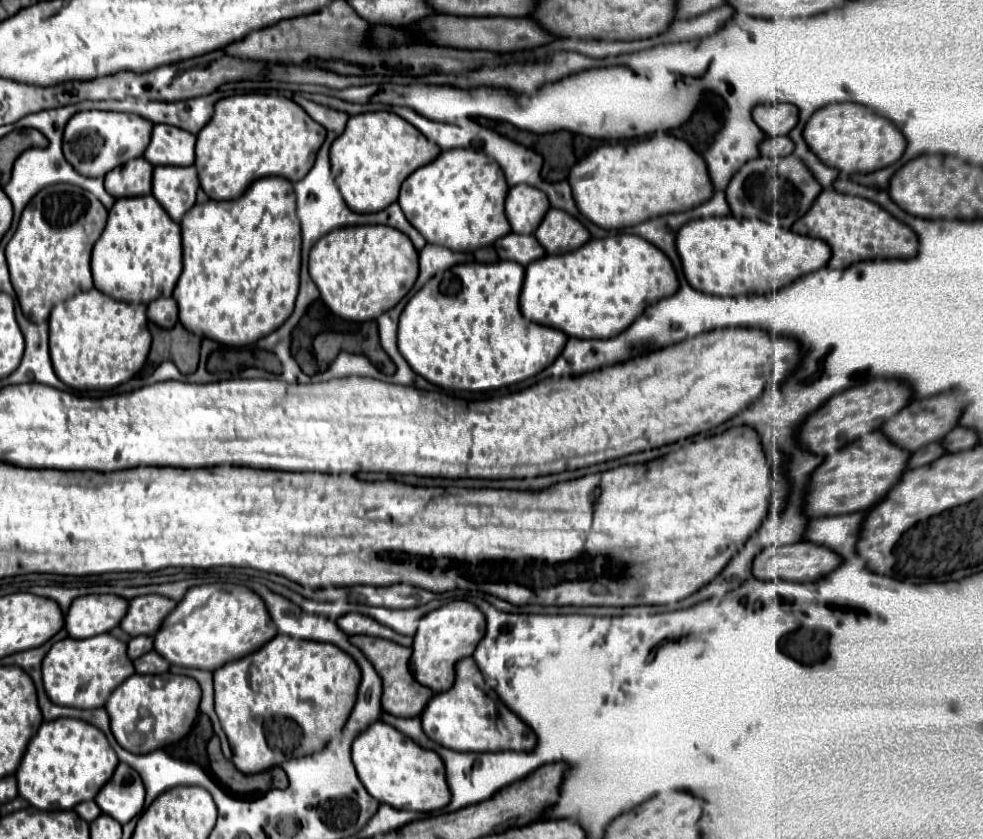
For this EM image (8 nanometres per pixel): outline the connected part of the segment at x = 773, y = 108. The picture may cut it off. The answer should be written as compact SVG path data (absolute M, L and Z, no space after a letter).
M775 103L775 105L757 105L753 109L755 123L769 135L787 135L799 119L799 109L789 103Z

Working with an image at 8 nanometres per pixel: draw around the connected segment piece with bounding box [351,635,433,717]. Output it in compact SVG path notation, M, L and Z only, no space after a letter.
M355 635L355 637L351 637L351 643L365 653L365 657L373 663L375 671L383 679L383 699L381 699L383 711L387 711L395 717L417 717L417 715L421 715L423 709L427 707L429 699L433 697L433 691L419 685L413 679L411 671L409 671L411 647L403 647L403 645L397 645L393 641L379 639L379 637L367 637L367 635Z

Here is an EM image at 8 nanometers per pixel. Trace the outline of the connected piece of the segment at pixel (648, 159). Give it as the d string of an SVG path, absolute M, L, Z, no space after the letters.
M655 133L649 139L604 143L571 169L569 183L579 211L603 229L625 229L651 217L661 217L663 213L689 211L713 195L713 185L703 157L693 151L687 141L667 133Z

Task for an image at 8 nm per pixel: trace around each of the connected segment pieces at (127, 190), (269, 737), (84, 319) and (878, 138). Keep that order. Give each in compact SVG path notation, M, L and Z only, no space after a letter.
M143 157L133 159L105 175L105 189L111 197L139 197L151 195L153 165Z
M287 635L273 637L259 651L219 667L215 673L215 711L233 749L233 763L241 773L261 773L291 757L311 755L331 741L347 723L357 701L361 681L357 663L339 647L319 641L301 641Z
M97 289L73 295L71 299L55 305L49 317L49 351L57 377L71 389L93 391L93 389L113 389L129 381L143 365L151 345L151 333L147 329L147 305L125 303L99 293Z
M835 103L819 109L805 125L803 137L811 151L827 165L841 173L873 173L899 161L907 141L901 131L885 117L875 115L869 107L857 103Z

